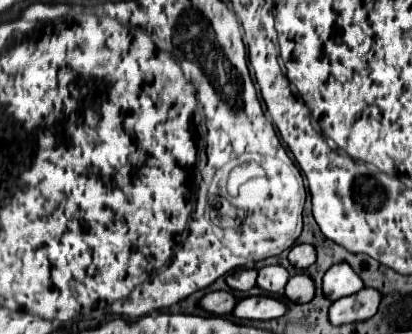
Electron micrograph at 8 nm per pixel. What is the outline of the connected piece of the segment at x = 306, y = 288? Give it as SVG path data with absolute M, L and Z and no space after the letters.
M299 273L293 275L285 287L285 295L293 301L293 303L309 303L315 295L315 283L307 273Z

